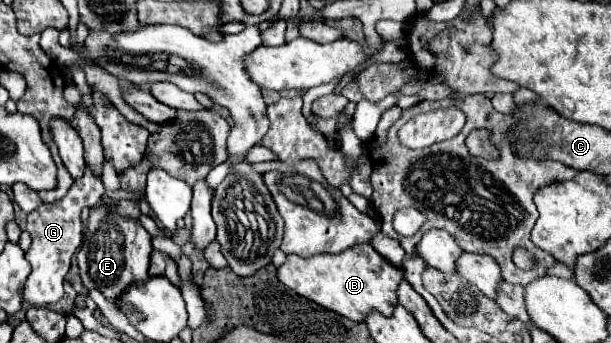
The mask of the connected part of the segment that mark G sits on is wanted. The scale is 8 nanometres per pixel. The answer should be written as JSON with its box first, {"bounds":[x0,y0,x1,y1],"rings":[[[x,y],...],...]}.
{"bounds":[22,169,106,307],"rings":[[[84,169],[84,175],[72,183],[70,191],[62,199],[58,199],[54,203],[44,203],[28,215],[28,233],[32,237],[32,245],[26,251],[26,259],[30,261],[32,271],[22,289],[24,301],[28,305],[48,307],[48,305],[58,303],[64,297],[64,277],[70,269],[70,259],[72,259],[74,251],[82,243],[80,211],[84,207],[94,207],[104,191],[106,189],[102,185],[102,179],[94,177],[94,173],[90,173],[90,169]]]}

